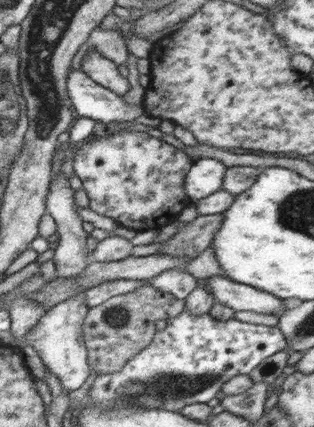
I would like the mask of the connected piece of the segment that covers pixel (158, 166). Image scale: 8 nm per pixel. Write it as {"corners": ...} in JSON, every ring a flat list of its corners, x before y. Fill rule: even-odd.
{"corners":[[121,131,96,138,83,145,75,155,73,175,77,175,87,192,89,209,100,215,111,217,122,227,139,232,171,223,181,213,181,210,191,203,191,199,185,194,184,182,192,162,193,160,189,159,189,155,182,148,169,145,155,135]]}

